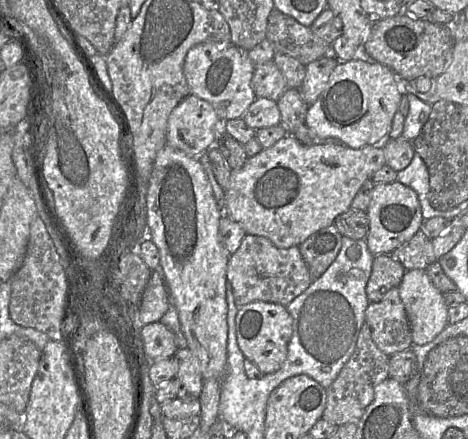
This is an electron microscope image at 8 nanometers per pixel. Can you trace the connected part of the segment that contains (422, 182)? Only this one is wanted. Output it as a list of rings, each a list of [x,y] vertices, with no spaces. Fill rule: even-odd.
[[[415,153],[411,163],[405,169],[397,172],[397,181],[417,193],[424,220],[436,216],[444,217],[436,212],[432,205],[428,168],[419,154]]]

